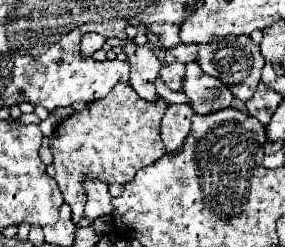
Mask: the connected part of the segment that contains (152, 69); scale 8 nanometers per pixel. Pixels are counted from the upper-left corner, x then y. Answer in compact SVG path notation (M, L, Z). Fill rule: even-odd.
M126 39L122 43L122 51L128 57L128 63L132 67L130 71L130 85L132 89L146 101L158 101L158 93L154 89L154 79L160 71L160 61L152 53L148 45L136 45L132 39Z

